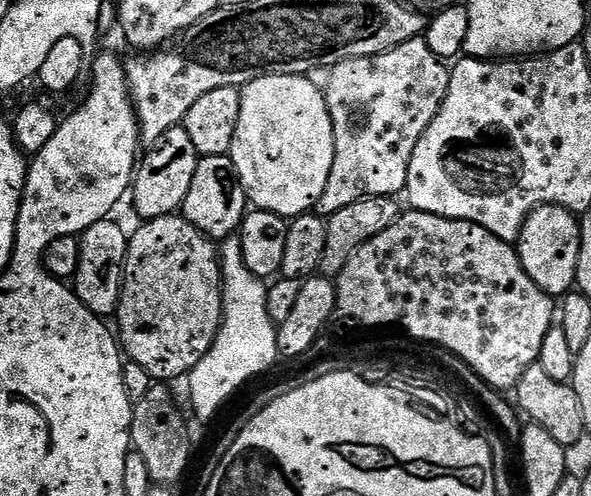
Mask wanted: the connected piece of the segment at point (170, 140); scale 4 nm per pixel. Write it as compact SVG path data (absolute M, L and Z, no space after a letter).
M183 124L170 127L162 139L147 146L148 154L141 156L134 180L130 186L130 201L136 213L144 221L153 221L159 217L173 216L183 206L186 191L190 191L190 183L194 183L194 171L198 167L201 156L190 140Z

